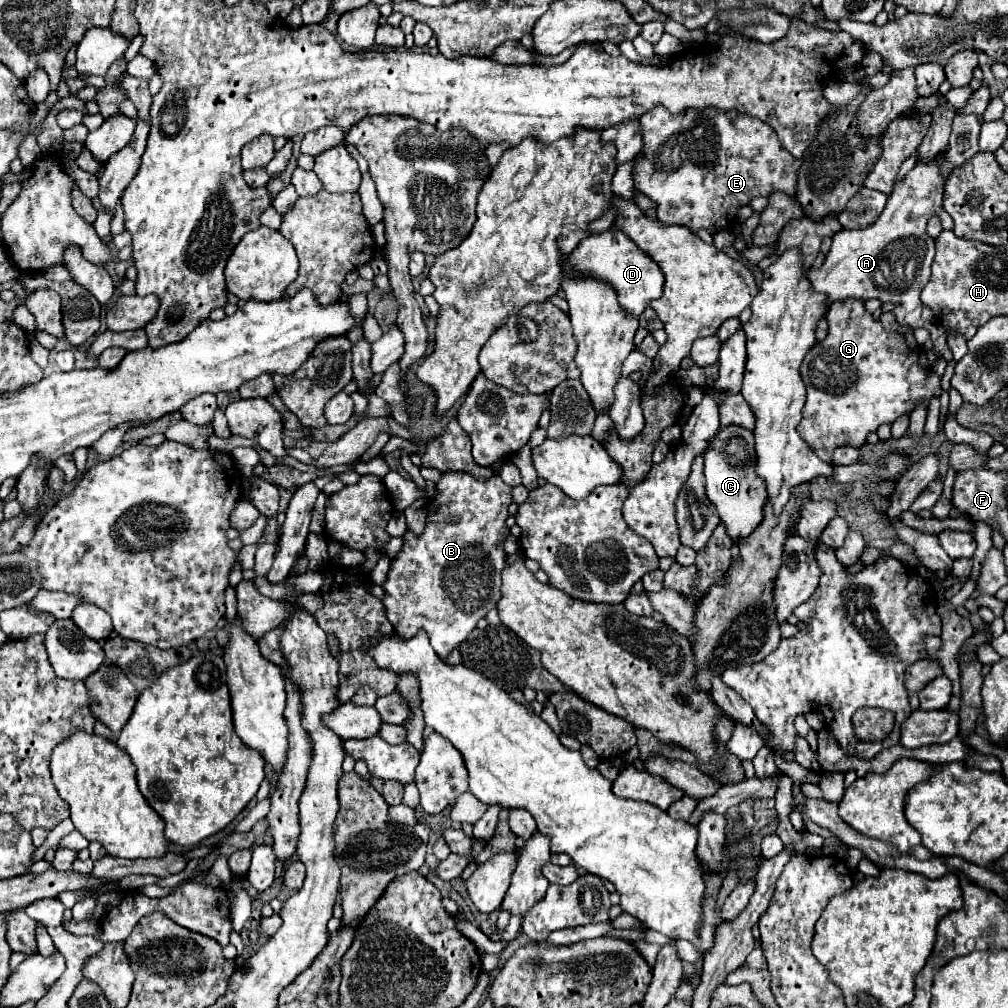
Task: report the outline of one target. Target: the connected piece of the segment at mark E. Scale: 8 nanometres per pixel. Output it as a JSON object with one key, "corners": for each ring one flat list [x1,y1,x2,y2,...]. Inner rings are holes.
{"corners":[[652,108,650,112,646,112,642,118,640,118,640,126,642,126,642,150,640,150,640,154,634,158,634,170,632,170,632,176,634,176,634,184,636,184,636,188,642,192,642,194,646,194,654,204,656,204,656,216,658,216,658,220,662,222,662,224,682,224,682,226,688,226,692,232,696,232,696,230,708,230,710,234,714,234,716,232,716,228,718,230,724,230,724,228,728,228,730,226,730,222,734,222,734,218,736,218,736,214,738,214,738,210,742,208,742,206,748,206,750,202,752,202,752,198,758,198,758,196,770,196,770,194,774,194,774,192,784,192,784,194,788,194,788,196,794,196,794,192,796,192,796,178,798,178,798,168,800,168,800,164,802,164,802,160,796,160,790,152,786,152,782,146,780,146,780,142,778,142,778,136,776,136,776,132,772,132,770,128,768,128,768,124,764,124,764,122,760,122,758,118,750,118,750,116,742,116,742,114,738,114,738,112,722,112,716,108,704,108,704,110,688,110,688,112,684,112,684,114,680,114,680,116,672,116,666,108],[698,125,703,125,705,128,704,134,704,142,706,142,706,146,702,146,702,156,700,156,700,140,694,136,694,128]]}

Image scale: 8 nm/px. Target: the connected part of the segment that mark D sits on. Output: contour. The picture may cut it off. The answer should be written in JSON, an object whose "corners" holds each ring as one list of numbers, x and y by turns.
{"corners":[[610,228,598,236,588,236,574,248,574,252,562,264,562,280,574,278,596,278,610,284,618,294,620,308,624,314,630,314,630,318,642,316,652,298,662,296,664,286,664,274,660,272,658,264,654,264,654,260,646,256,638,246,634,248,630,238,616,228]]}

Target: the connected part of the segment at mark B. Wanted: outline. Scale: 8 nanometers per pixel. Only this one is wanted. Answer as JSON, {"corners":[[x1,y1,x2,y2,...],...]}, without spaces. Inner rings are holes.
{"corners":[[444,472,436,488,438,496,426,504,428,522,422,536,414,536,412,532,404,534,404,546,392,560,388,580,384,584,386,596,382,602,400,640,410,640,424,630,434,652,446,660,448,654,476,628,478,620,482,620,498,602,500,572,506,560,506,554,498,542,508,534,504,520,508,518,508,506,512,504,512,488,498,476,480,482,466,472]]}

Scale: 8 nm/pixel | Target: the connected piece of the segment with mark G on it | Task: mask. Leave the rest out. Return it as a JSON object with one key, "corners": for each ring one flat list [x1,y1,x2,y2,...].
{"corners":[[844,300,834,302,826,314,828,334,822,342,816,342,802,360,800,374,806,384,808,400,802,410,802,420,798,430,802,438,816,450,816,454,824,460,832,460,832,450,836,446,854,446,860,448,866,442,868,432,876,430,880,424,892,424,898,416,910,414,918,400,930,400,930,396,940,394,940,376,932,370,926,370,918,364,920,346,912,334,912,328,900,326,894,320,894,314,884,314,884,326,866,312,862,300]]}

